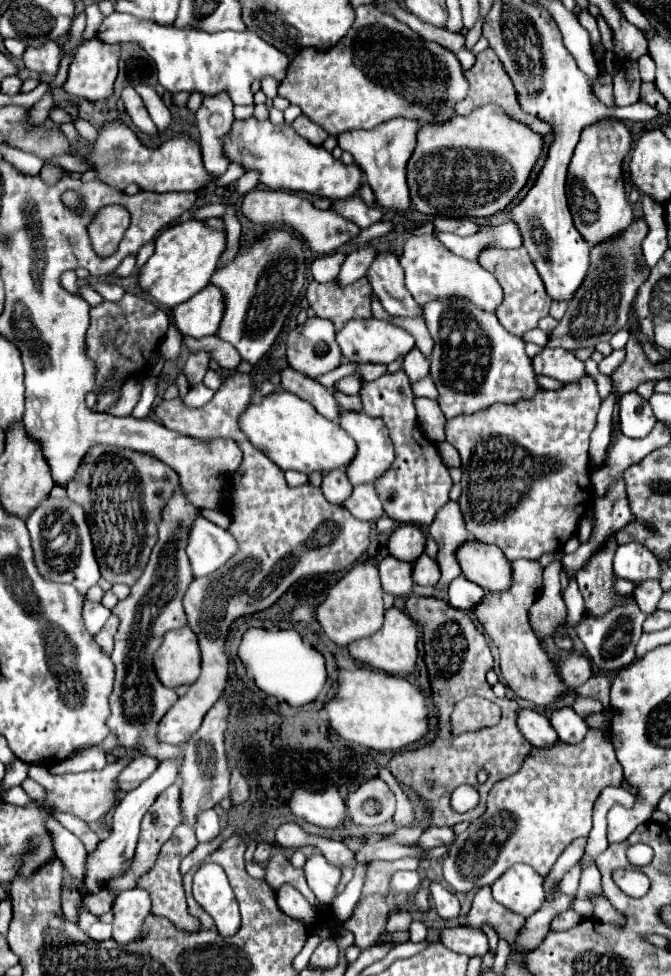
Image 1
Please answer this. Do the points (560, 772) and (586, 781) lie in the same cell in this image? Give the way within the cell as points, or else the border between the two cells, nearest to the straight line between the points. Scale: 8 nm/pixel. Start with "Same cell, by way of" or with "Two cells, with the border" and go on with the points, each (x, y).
Same cell, by way of (578, 774)

